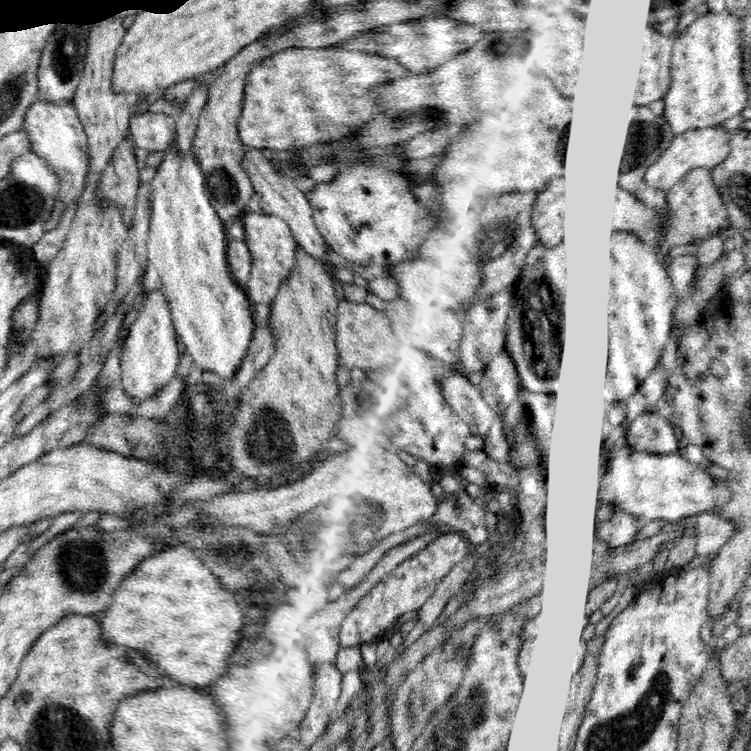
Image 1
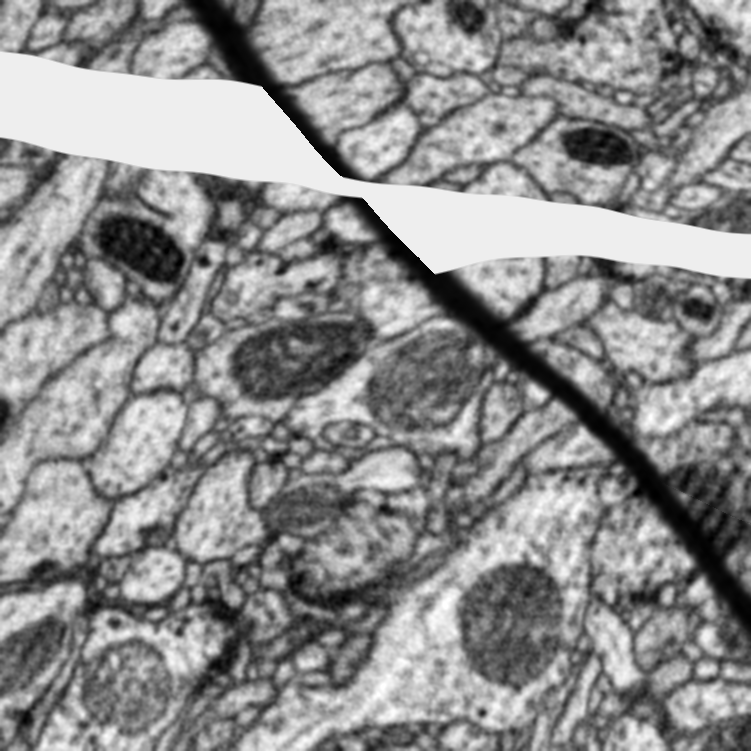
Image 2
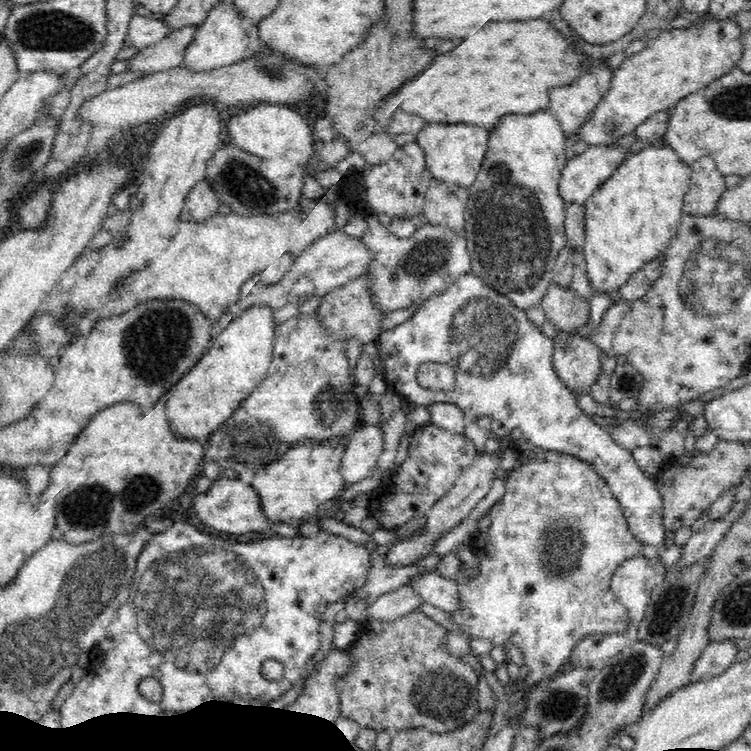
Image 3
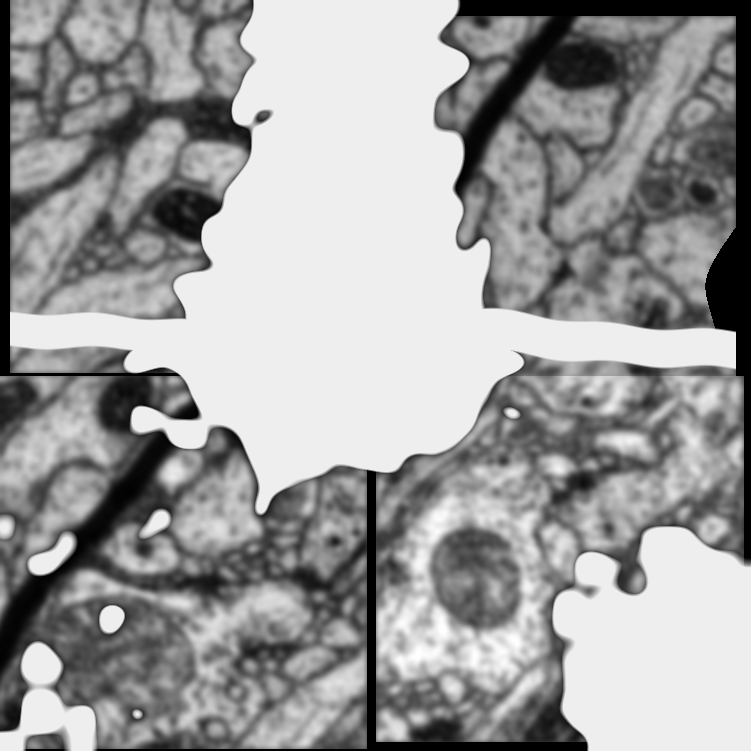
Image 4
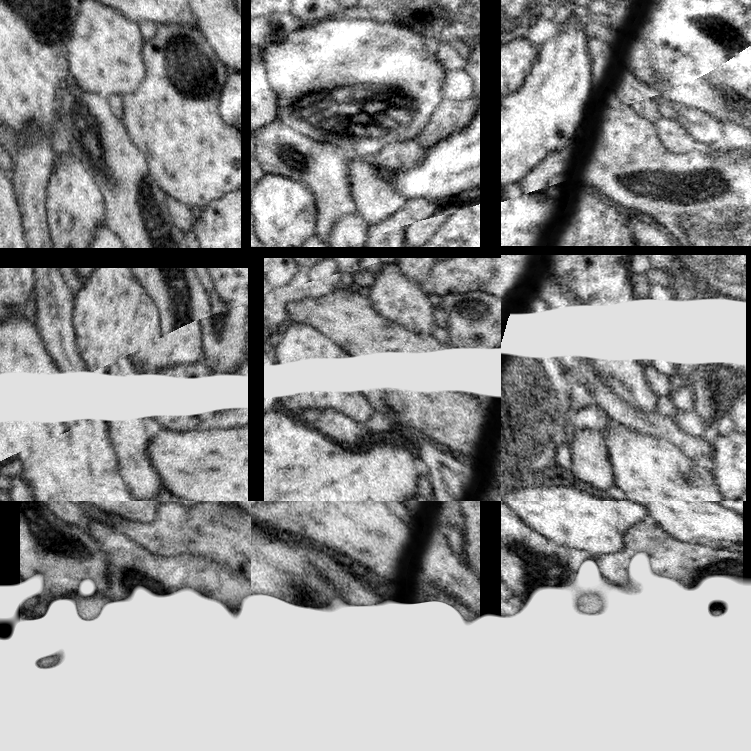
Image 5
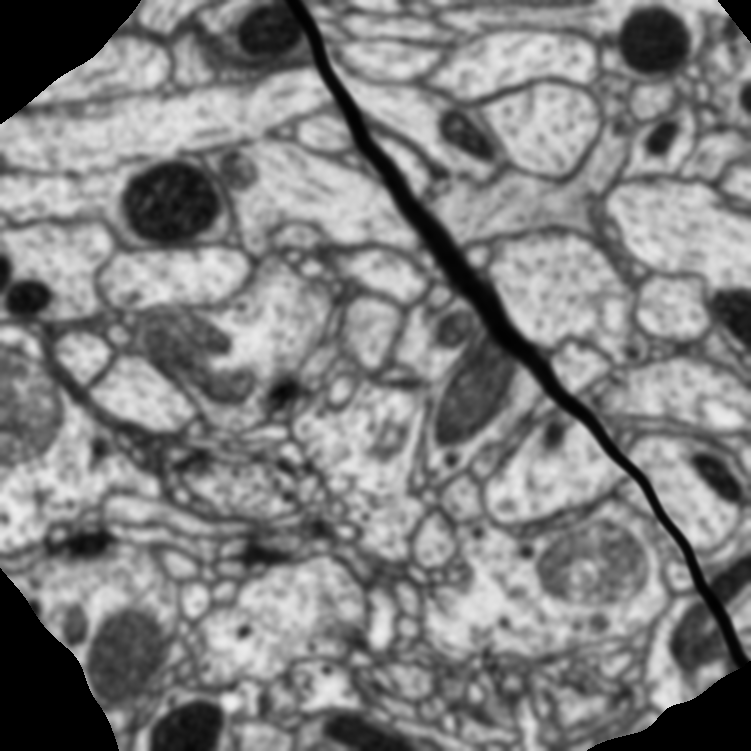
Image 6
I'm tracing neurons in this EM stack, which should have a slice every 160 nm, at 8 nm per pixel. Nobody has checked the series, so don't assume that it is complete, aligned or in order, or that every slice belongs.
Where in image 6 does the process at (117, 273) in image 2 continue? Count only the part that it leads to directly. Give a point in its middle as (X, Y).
(327, 133)

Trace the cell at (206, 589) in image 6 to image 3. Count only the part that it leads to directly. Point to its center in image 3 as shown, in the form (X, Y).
(443, 593)

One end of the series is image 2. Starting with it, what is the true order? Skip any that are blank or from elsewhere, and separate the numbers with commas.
2, 4, 3, 6, 5, 1

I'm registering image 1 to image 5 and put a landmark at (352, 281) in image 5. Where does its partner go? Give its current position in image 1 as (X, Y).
(339, 286)

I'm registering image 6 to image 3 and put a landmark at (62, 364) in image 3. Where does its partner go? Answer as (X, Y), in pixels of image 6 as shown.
(114, 149)

